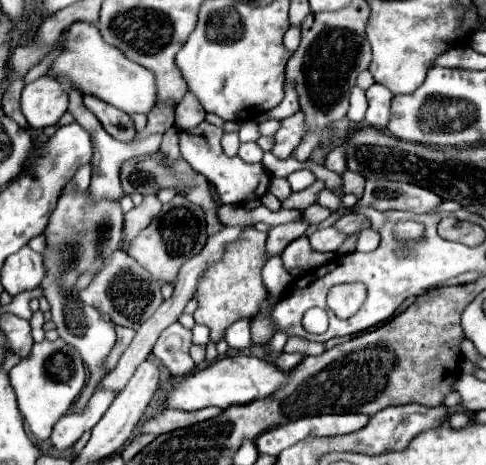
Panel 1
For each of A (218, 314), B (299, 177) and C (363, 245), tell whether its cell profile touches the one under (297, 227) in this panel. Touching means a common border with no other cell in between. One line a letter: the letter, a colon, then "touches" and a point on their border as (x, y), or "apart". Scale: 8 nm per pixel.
A: touches (264, 245)
B: apart
C: apart

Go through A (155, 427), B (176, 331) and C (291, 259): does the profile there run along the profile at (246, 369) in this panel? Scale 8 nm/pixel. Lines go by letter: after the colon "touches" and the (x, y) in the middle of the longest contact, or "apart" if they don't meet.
A: touches (196, 409)
B: touches (191, 373)
C: apart

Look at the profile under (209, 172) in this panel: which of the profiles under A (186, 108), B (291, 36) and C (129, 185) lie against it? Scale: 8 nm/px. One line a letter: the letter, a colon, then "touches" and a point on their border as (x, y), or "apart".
A: touches (186, 129)
B: apart
C: touches (197, 171)

